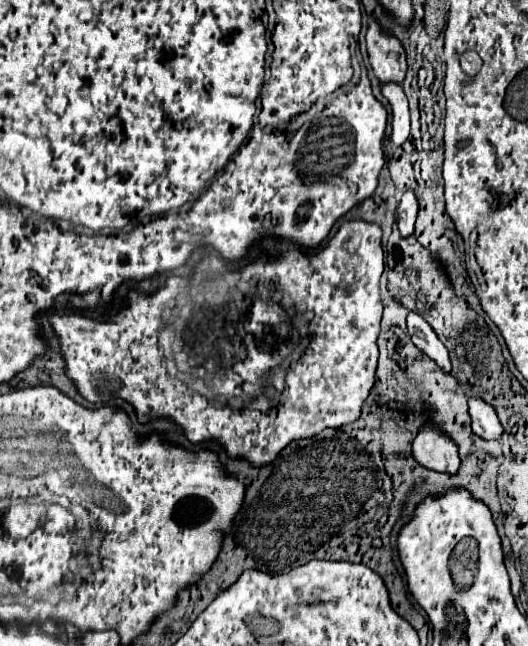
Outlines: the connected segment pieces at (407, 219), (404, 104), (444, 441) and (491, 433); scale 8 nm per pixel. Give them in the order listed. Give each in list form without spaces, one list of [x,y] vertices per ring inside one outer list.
[[[407,190],[399,202],[397,208],[397,222],[399,222],[399,230],[403,236],[413,234],[413,226],[415,226],[415,218],[417,218],[417,198],[413,190]]]
[[[385,82],[381,92],[389,100],[391,112],[393,112],[391,142],[393,146],[399,146],[409,138],[409,102],[403,92],[403,86],[397,82]]]
[[[427,420],[413,440],[413,456],[419,464],[437,472],[457,472],[459,470],[459,448],[453,438],[441,428],[441,424]]]
[[[469,398],[469,414],[473,420],[473,432],[479,434],[485,440],[499,438],[503,432],[503,426],[499,424],[497,412],[491,404],[487,404],[481,398]]]

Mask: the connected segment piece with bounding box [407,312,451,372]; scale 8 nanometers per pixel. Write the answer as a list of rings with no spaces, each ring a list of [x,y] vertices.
[[[409,312],[409,316],[407,316],[407,330],[411,334],[411,340],[427,356],[431,356],[431,360],[435,360],[437,364],[441,364],[441,368],[445,368],[445,372],[451,370],[447,348],[443,346],[443,342],[435,334],[435,330],[427,324],[427,320],[419,312]]]

